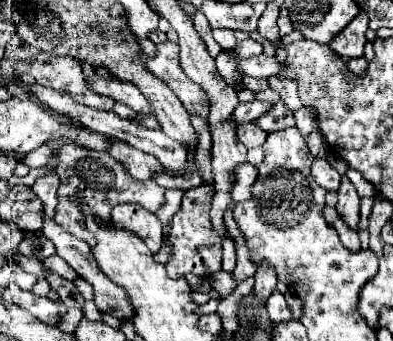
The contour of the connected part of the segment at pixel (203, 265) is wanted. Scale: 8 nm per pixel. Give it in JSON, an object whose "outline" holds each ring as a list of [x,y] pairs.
{"outline":[[[203,184],[199,188],[191,188],[183,194],[181,208],[171,220],[169,228],[169,244],[171,244],[171,258],[165,264],[171,278],[181,278],[187,272],[207,278],[211,272],[221,268],[221,238],[213,228],[211,222],[211,202],[213,202],[213,186]]]}

